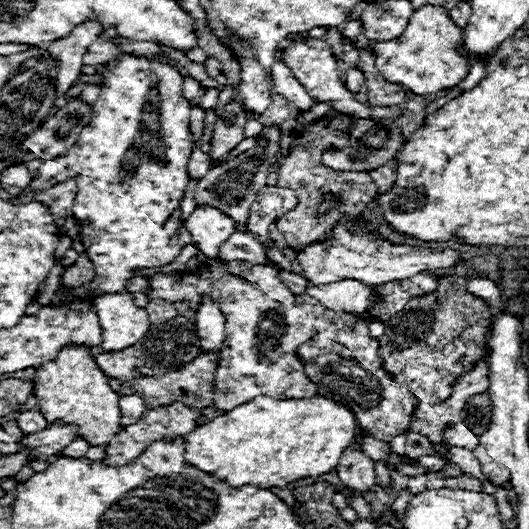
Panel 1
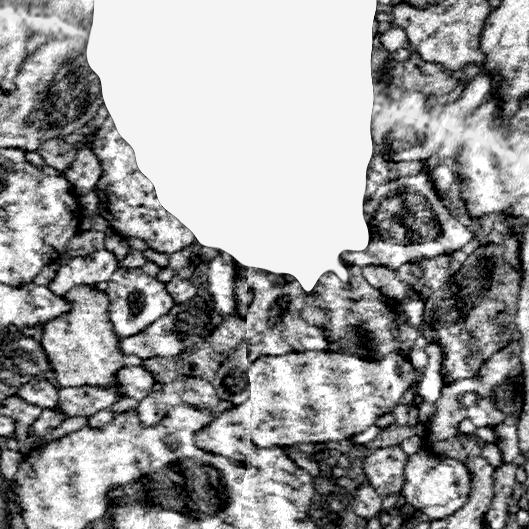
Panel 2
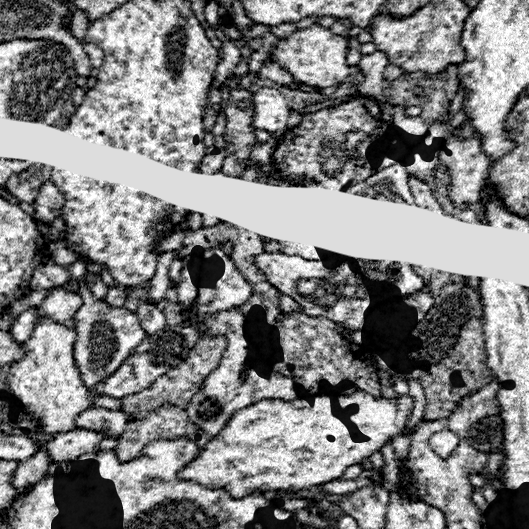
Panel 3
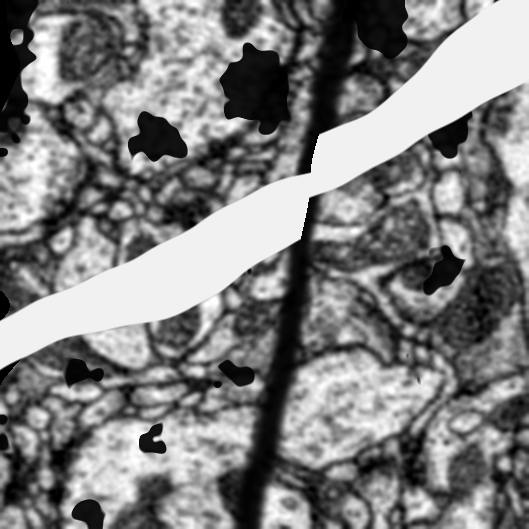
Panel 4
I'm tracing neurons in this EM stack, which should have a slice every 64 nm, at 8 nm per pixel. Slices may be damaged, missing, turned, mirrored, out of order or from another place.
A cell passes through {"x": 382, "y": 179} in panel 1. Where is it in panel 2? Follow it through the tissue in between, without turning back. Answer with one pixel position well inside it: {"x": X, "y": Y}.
{"x": 442, "y": 174}

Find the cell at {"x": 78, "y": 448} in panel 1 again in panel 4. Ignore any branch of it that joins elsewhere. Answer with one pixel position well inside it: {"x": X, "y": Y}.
{"x": 156, "y": 412}

